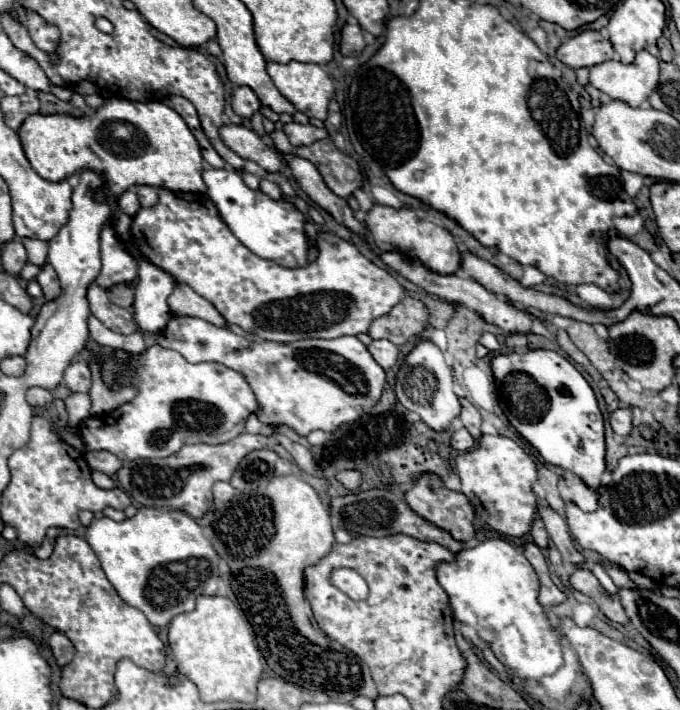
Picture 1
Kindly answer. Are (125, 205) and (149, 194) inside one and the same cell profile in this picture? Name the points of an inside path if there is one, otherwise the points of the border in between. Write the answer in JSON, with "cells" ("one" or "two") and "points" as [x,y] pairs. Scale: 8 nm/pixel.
{"cells":"two","points":[[130,189],[133,189],[135,191],[135,194],[137,194],[137,196],[139,197],[139,202],[143,209]]}

